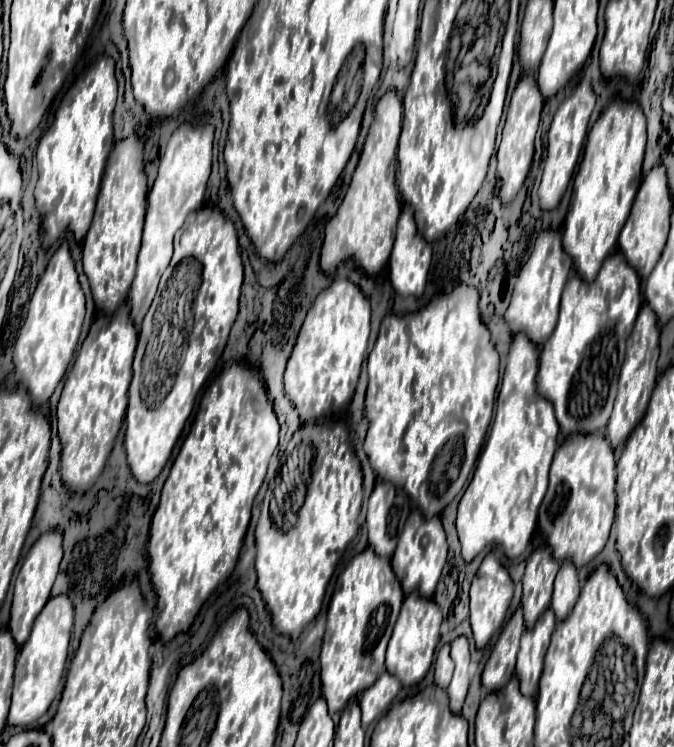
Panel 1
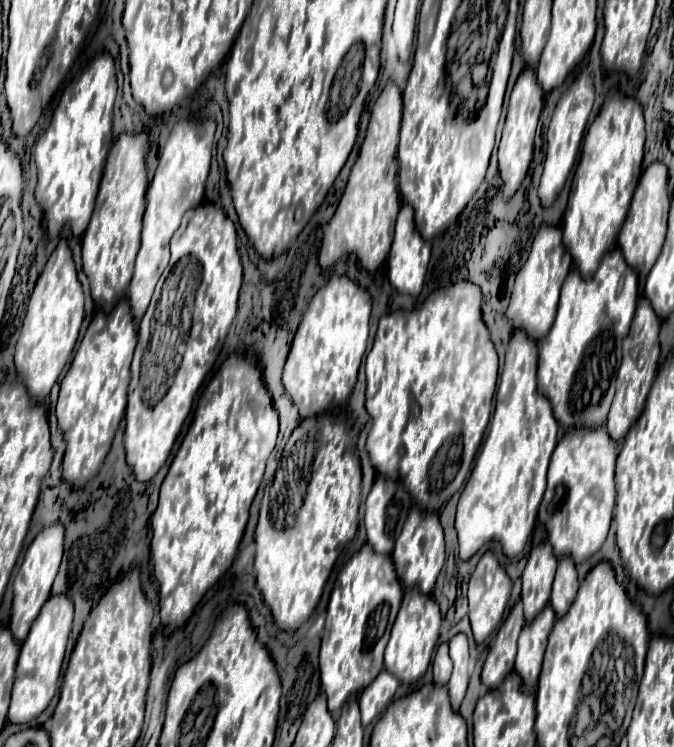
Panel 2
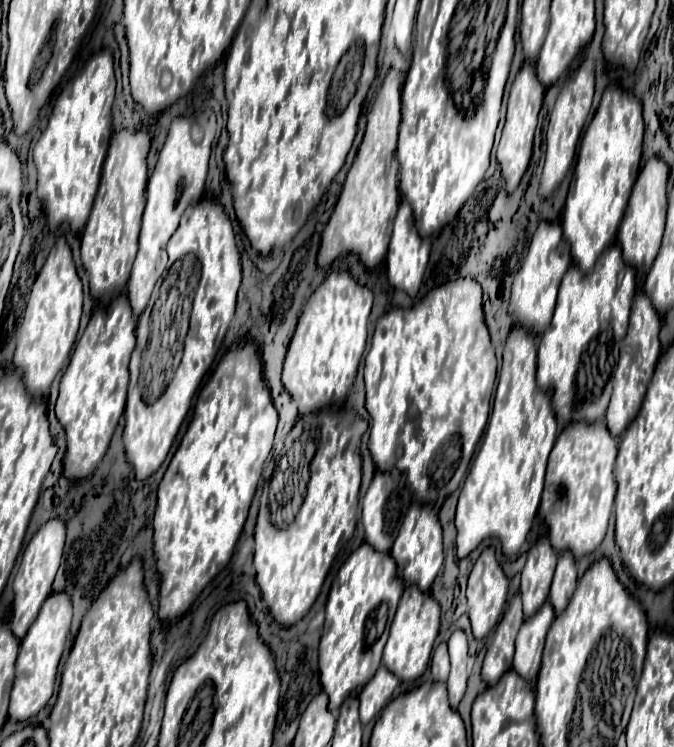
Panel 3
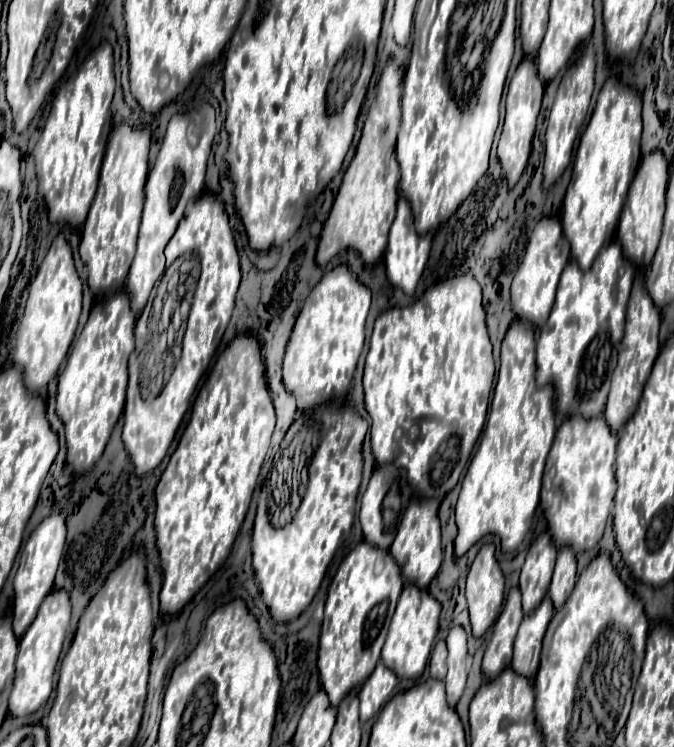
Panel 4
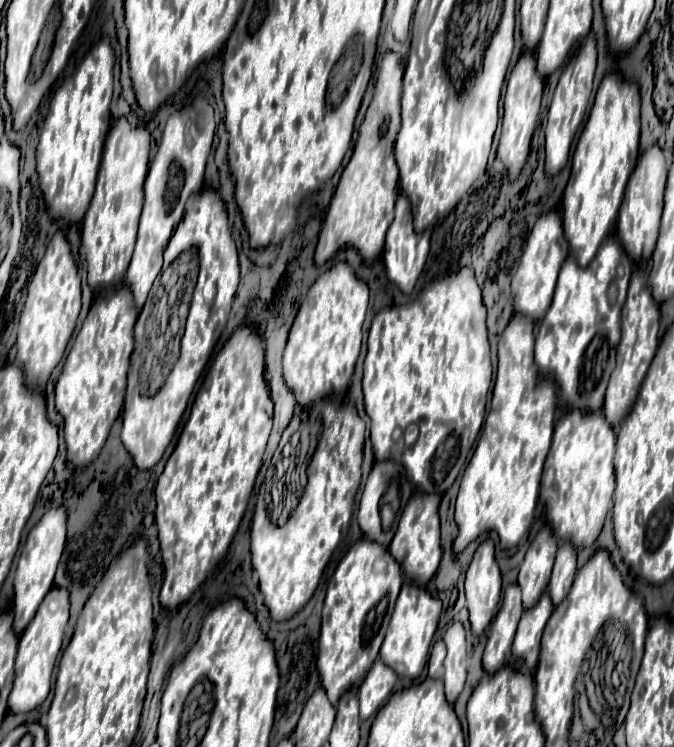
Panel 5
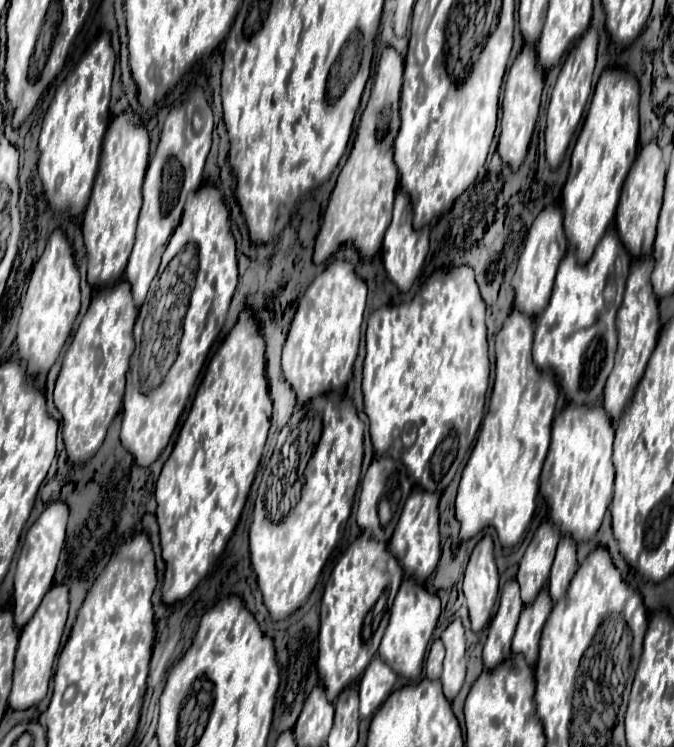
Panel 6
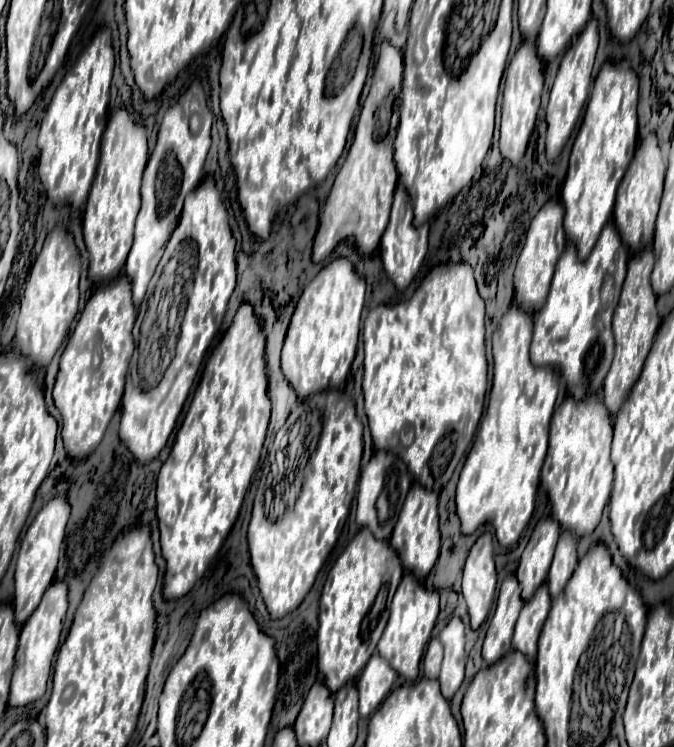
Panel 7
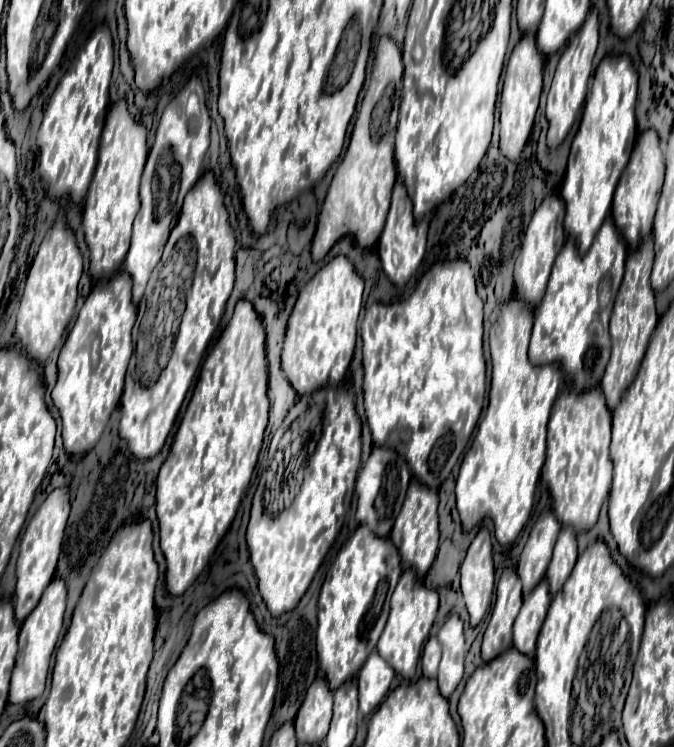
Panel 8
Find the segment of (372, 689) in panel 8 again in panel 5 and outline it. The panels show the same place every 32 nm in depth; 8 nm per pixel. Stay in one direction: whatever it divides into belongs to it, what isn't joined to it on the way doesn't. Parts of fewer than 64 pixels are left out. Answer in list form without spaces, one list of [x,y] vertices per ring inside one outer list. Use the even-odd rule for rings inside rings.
[[[376,660],[372,668],[368,670],[364,682],[360,684],[360,720],[370,718],[380,710],[380,706],[386,704],[386,700],[392,694],[392,688],[396,684],[396,674],[392,668],[382,664],[382,660]]]

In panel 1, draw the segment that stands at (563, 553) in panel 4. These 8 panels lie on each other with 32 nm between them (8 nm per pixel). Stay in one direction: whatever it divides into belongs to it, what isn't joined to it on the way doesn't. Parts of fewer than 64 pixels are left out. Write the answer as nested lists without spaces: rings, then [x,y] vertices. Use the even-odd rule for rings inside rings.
[[[560,564],[556,582],[554,582],[554,594],[552,594],[552,604],[550,608],[556,614],[556,620],[564,620],[572,606],[576,604],[580,594],[580,582],[574,564]]]

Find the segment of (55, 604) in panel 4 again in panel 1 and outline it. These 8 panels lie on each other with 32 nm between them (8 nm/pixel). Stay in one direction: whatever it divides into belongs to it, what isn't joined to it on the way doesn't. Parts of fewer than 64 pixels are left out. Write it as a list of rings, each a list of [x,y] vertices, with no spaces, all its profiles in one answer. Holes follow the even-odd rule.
[[[60,594],[54,596],[46,602],[46,608],[38,614],[38,620],[32,626],[30,638],[22,646],[16,662],[16,672],[22,660],[22,676],[13,682],[13,692],[8,714],[8,724],[16,726],[26,726],[34,720],[38,720],[48,706],[52,704],[56,692],[60,690],[60,680],[64,674],[64,664],[68,656],[68,642],[70,642],[70,632],[72,632],[72,620],[74,620],[74,606],[70,604],[70,598]]]

